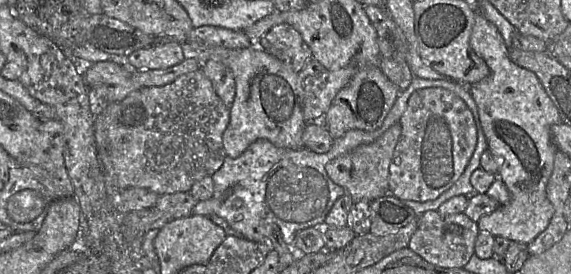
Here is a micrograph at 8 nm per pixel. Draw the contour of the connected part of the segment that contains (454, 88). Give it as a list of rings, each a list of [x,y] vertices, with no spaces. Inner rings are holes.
[[[414,77],[410,85],[399,92],[391,110],[378,128],[371,131],[349,130],[343,136],[335,139],[332,147],[326,153],[316,153],[306,147],[301,149],[281,148],[268,140],[260,139],[253,142],[239,157],[230,158],[226,156],[221,168],[212,175],[214,181],[213,197],[221,200],[221,205],[217,214],[210,215],[210,219],[221,226],[228,236],[243,237],[270,246],[271,231],[280,230],[283,241],[295,251],[296,234],[309,227],[322,227],[323,229],[325,218],[333,204],[346,193],[343,187],[329,178],[325,170],[326,163],[359,145],[371,143],[379,138],[387,129],[399,122],[412,93],[418,89],[429,87],[447,89],[466,103],[473,113],[477,126],[477,145],[463,174],[447,191],[434,200],[426,202],[407,200],[403,202],[420,216],[427,210],[437,210],[442,203],[454,196],[472,195],[475,193],[475,189],[470,182],[470,177],[474,170],[480,167],[481,155],[485,150],[488,150],[487,140],[479,121],[477,105],[466,85],[450,79]]]

